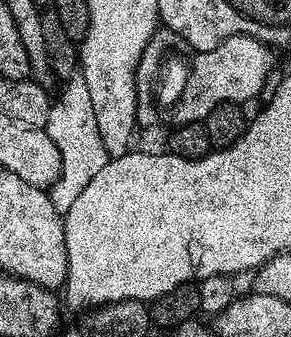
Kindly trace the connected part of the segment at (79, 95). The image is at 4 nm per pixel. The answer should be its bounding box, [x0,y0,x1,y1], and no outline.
[45,69,110,216]

